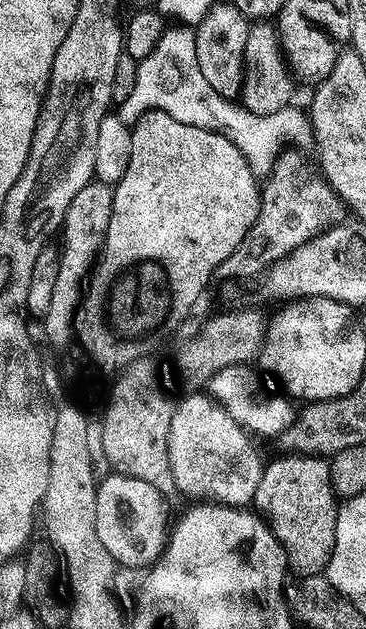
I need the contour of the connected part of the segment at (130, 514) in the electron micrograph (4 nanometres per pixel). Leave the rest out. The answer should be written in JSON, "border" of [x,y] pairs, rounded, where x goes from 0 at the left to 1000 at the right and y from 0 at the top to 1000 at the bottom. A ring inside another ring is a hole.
{"border":[[[311,750],[295,755],[262,776],[265,851],[328,901],[410,901],[434,892],[462,854],[459,793],[418,769],[396,769],[396,763],[363,763]]]}

